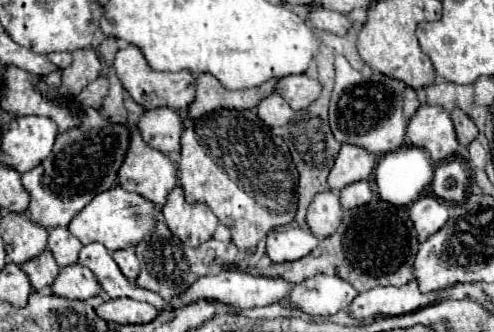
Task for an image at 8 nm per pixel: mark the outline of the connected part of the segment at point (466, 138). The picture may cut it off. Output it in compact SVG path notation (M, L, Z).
M455 108L451 112L451 118L453 118L455 130L457 130L457 138L459 138L459 142L463 146L467 146L469 142L473 142L477 138L477 126L475 126L475 122L461 108Z

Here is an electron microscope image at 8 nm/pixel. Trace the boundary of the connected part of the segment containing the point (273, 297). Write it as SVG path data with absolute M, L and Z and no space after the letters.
M219 270L219 274L203 276L199 278L187 292L177 300L179 304L191 304L195 300L207 298L207 300L217 300L223 304L231 304L237 308L253 308L253 306L271 306L275 302L281 302L283 298L289 296L293 284L289 280L283 280L281 276L271 278L271 276L251 276L249 272L243 270Z

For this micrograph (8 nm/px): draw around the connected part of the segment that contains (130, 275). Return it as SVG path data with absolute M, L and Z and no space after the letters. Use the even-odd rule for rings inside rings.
M129 246L129 248L117 250L117 252L113 252L113 258L119 264L121 272L127 276L127 280L129 282L135 282L137 276L139 276L139 260L135 256L135 248Z

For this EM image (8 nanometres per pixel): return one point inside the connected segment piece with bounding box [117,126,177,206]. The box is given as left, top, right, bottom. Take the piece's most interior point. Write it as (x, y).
(147, 171)

